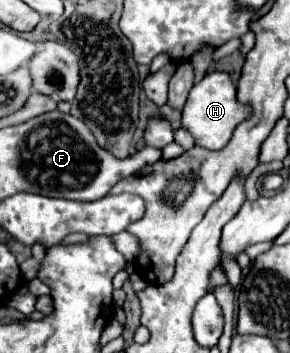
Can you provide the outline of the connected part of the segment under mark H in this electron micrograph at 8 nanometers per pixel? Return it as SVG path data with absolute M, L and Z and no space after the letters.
M209 72L201 82L197 82L191 88L187 102L183 106L181 128L185 128L193 136L195 146L201 146L207 150L219 150L229 142L235 126L243 122L247 116L249 116L249 108L237 102L235 84L231 82L229 74Z

